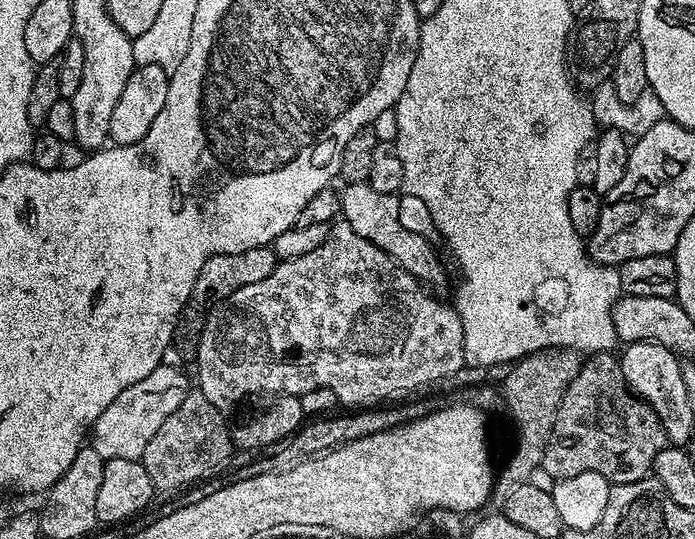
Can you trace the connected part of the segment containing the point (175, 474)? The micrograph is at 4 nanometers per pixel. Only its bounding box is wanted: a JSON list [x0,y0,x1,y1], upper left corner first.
[143,390,234,494]

